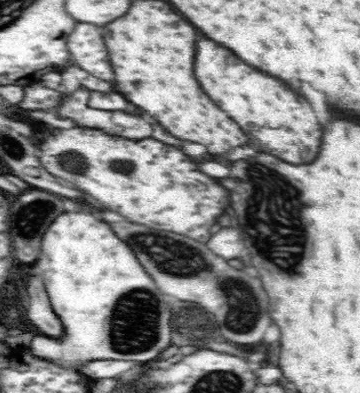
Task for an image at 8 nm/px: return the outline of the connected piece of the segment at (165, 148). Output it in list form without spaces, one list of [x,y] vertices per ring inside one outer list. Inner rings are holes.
[[[80,126],[52,130],[52,134],[40,142],[38,160],[46,172],[74,184],[76,190],[90,194],[100,206],[128,218],[130,222],[170,230],[198,242],[208,242],[210,228],[230,204],[226,188],[210,176],[204,176],[198,164],[178,148],[154,138],[134,142]]]

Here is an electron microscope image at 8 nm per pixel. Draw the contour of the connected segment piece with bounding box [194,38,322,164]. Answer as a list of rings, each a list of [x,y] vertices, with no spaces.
[[[200,38],[196,42],[196,58],[194,58],[194,74],[202,86],[202,90],[246,132],[250,144],[260,148],[262,152],[276,152],[278,158],[292,160],[298,158],[300,164],[306,160],[314,160],[314,152],[318,152],[318,140],[322,138],[322,126],[312,112],[308,100],[298,96],[290,86],[286,86],[280,78],[268,76],[248,64],[244,64],[236,54],[228,48],[216,44],[214,40]]]

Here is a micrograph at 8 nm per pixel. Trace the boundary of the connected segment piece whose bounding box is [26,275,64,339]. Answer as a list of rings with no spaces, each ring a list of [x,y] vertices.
[[[31,275],[28,282],[28,296],[30,296],[30,302],[28,302],[28,308],[26,308],[26,318],[46,336],[52,336],[52,338],[60,338],[62,336],[62,322],[60,318],[54,312],[51,302],[48,302],[48,294],[46,290],[42,288],[42,279],[36,275]]]

